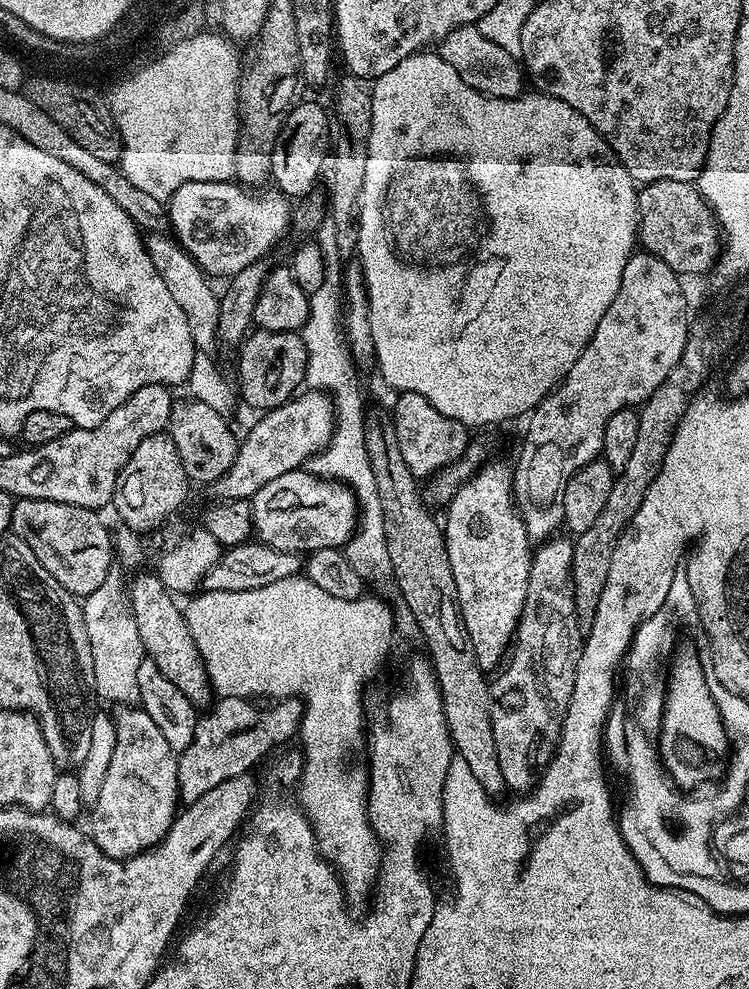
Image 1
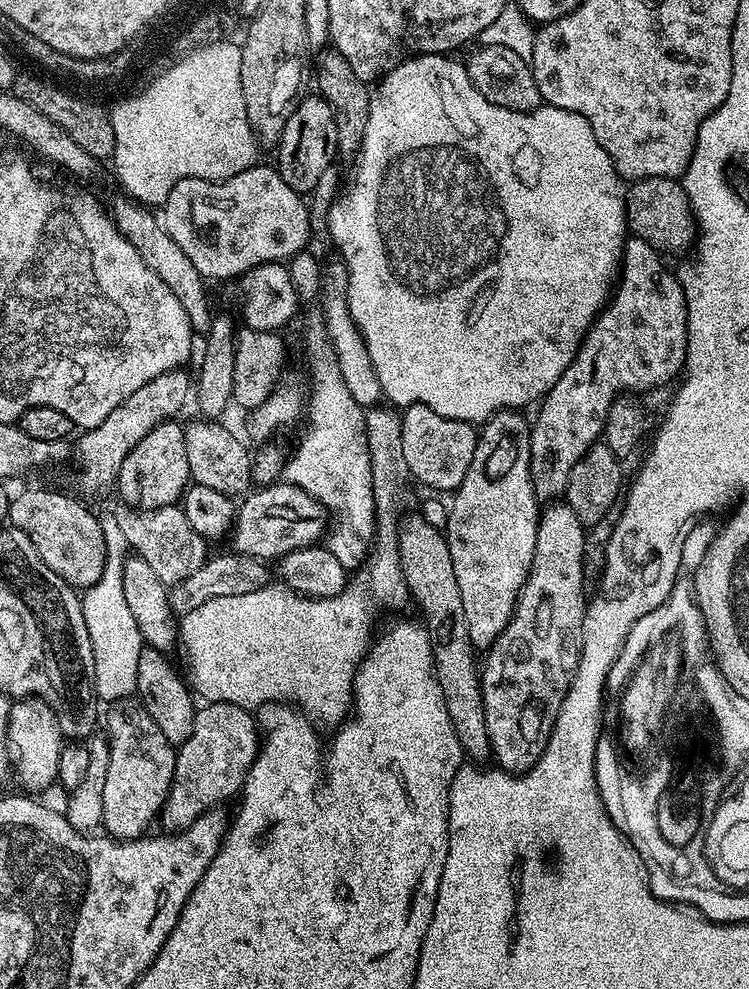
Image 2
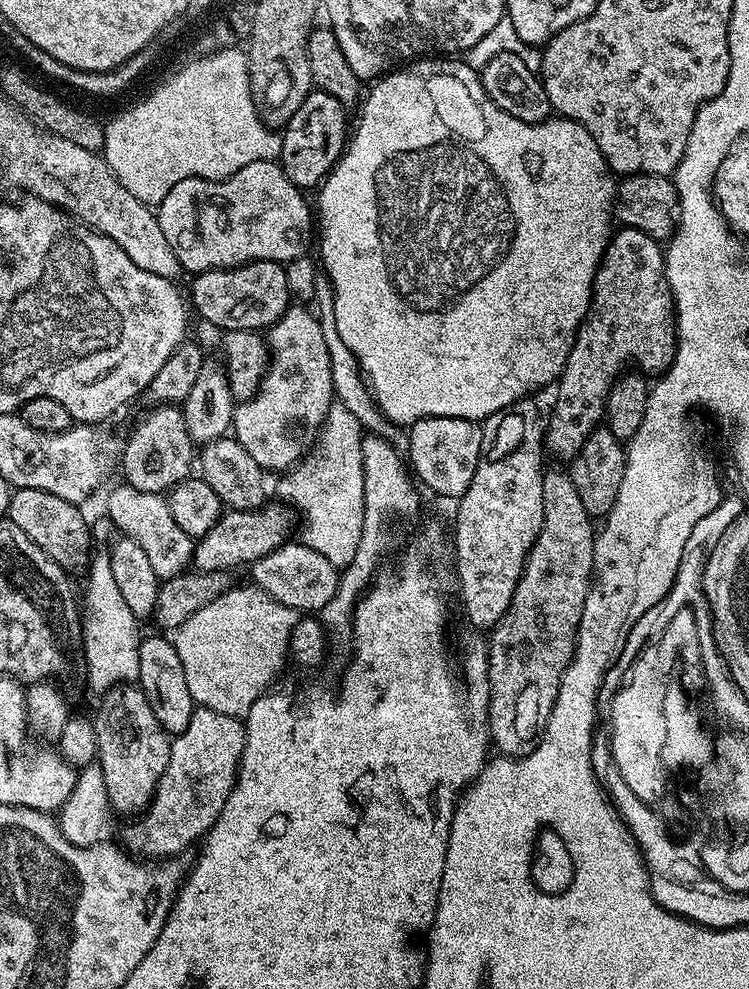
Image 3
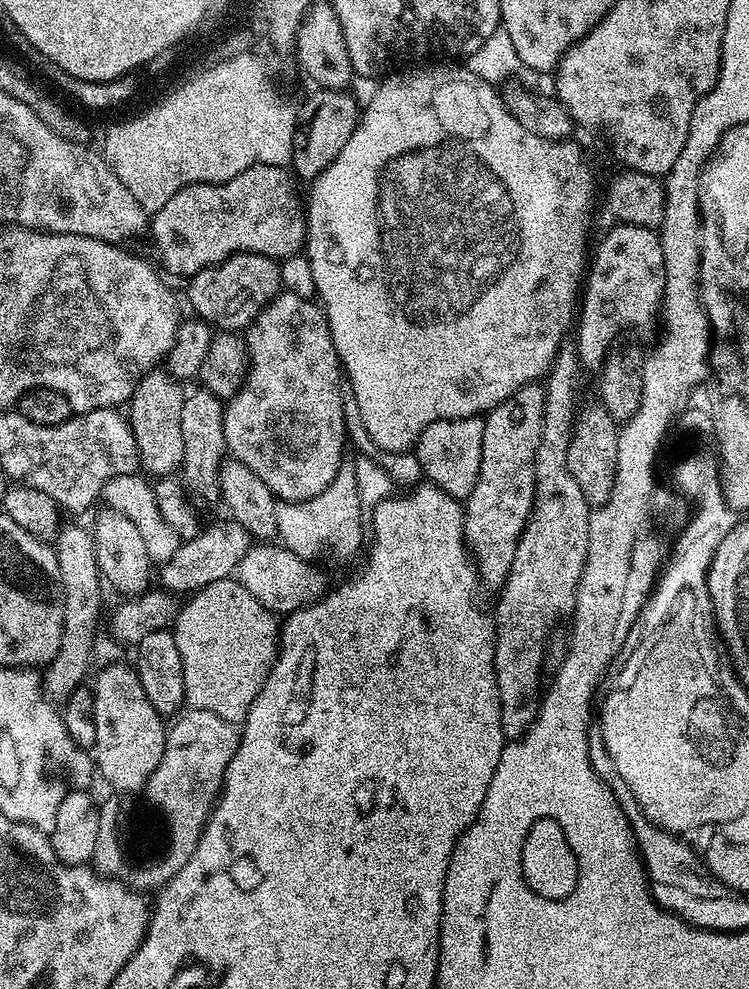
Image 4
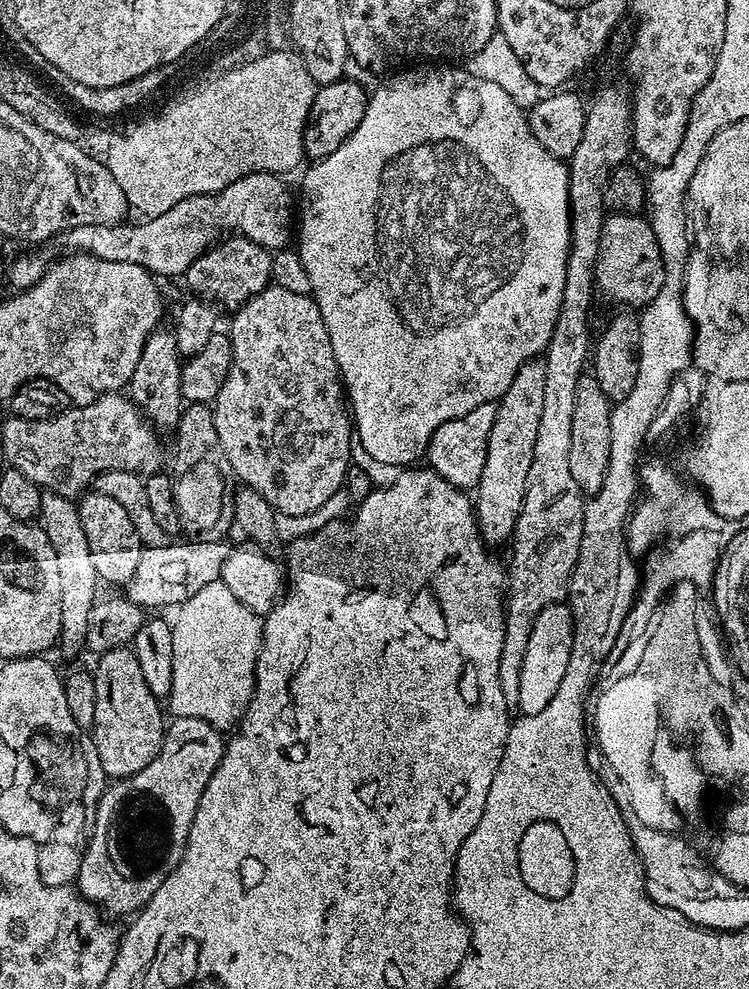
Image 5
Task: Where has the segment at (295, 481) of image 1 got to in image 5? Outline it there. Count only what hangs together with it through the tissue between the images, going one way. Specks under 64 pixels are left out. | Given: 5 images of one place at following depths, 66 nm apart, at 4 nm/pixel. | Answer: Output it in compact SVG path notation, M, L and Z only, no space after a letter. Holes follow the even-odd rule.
M224 540L218 542L165 542L161 548L145 547L142 558L138 560L138 571L126 585L129 602L145 610L151 608L171 608L186 603L188 598L198 594L202 586L220 579L224 563L228 557L229 545Z

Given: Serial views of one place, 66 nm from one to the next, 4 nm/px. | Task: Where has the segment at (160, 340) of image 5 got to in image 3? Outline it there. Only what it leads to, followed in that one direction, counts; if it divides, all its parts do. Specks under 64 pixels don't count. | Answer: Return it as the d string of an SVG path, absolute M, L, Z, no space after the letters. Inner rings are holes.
M161 404L147 409L149 412L132 428L132 433L122 444L122 472L123 479L134 490L143 492L167 493L178 482L189 479L191 470L194 468L194 445L190 438L190 430L186 430L186 418L183 411L175 404Z

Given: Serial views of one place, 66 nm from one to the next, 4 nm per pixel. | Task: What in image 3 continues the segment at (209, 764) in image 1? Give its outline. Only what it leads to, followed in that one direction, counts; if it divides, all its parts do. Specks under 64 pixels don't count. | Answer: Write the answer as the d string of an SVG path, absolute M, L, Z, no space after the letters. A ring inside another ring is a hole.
M193 707L190 724L186 730L171 737L170 762L156 784L152 802L143 813L141 824L124 832L123 847L144 848L148 856L176 858L183 848L203 841L214 826L226 798L236 785L240 759L244 749L244 720L235 716L216 713L203 707Z

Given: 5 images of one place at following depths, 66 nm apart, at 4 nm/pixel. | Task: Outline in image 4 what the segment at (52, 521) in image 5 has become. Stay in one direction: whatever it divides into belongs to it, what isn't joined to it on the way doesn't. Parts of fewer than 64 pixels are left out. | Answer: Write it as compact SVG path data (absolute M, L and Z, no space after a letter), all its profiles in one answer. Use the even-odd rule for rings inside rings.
M65 523L54 537L54 547L58 558L60 589L64 595L64 625L62 642L58 654L46 665L42 672L44 695L53 702L63 702L68 695L85 683L88 663L93 663L93 648L98 639L96 627L100 624L100 588L102 577L94 554L91 531L80 524Z

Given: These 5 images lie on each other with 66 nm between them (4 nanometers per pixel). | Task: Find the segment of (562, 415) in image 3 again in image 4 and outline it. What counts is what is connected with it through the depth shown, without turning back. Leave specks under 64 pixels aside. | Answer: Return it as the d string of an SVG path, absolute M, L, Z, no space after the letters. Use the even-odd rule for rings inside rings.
M613 223L611 225L613 228L605 234L600 240L600 245L595 245L594 251L590 256L590 263L586 268L586 279L582 284L582 299L578 304L578 319L574 324L574 336L576 332L576 337L574 337L574 343L576 345L576 352L580 355L581 365L585 369L593 368L593 370L599 369L603 365L604 360L608 357L609 348L613 347L621 339L620 336L623 332L644 332L652 323L657 323L658 313L662 308L662 301L664 299L664 287L666 286L666 270L664 269L664 259L662 258L662 246L660 245L660 234L659 231L643 228L642 226Z

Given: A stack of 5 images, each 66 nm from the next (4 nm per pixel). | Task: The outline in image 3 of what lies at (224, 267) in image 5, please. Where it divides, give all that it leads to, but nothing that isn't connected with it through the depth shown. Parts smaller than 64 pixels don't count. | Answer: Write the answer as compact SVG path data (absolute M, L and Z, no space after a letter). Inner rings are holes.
M250 261L237 268L214 269L199 273L193 280L191 307L224 332L267 330L284 316L292 300L286 286L286 267L278 261Z

